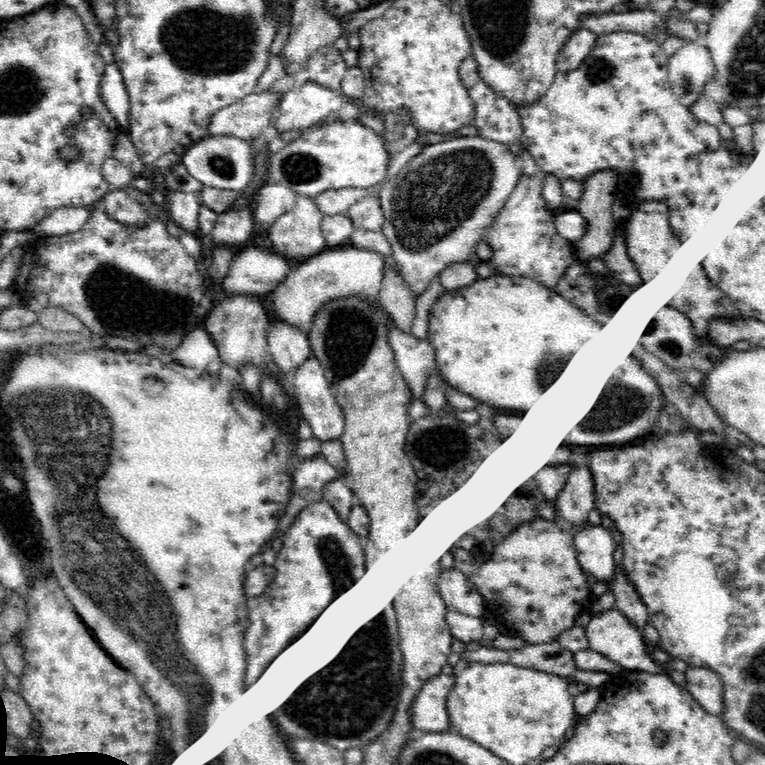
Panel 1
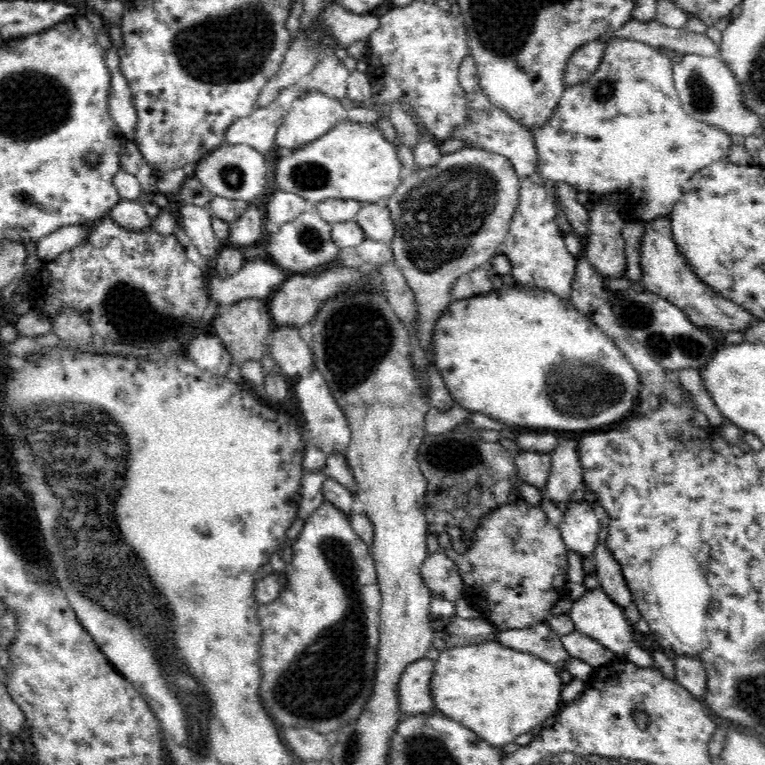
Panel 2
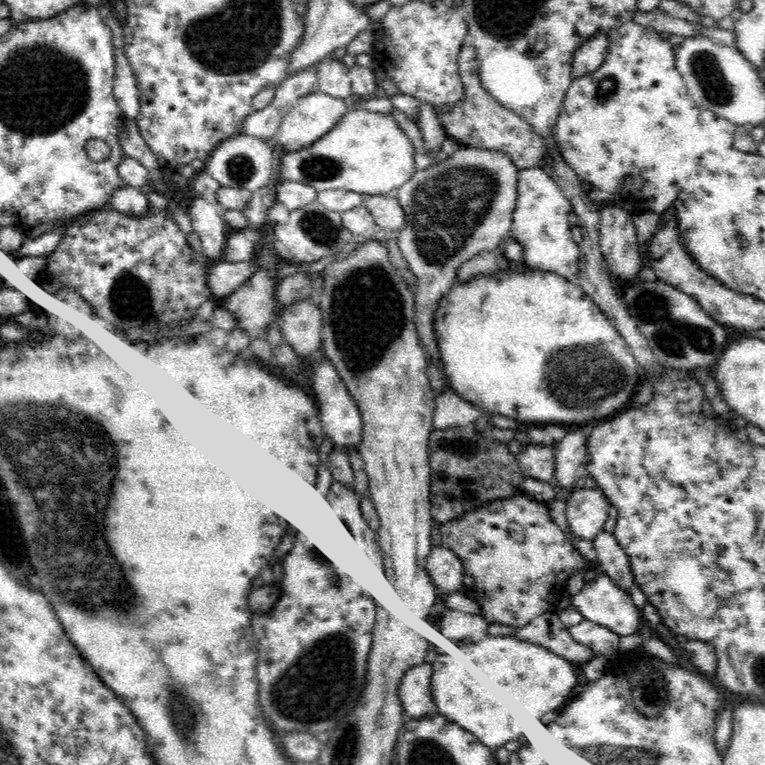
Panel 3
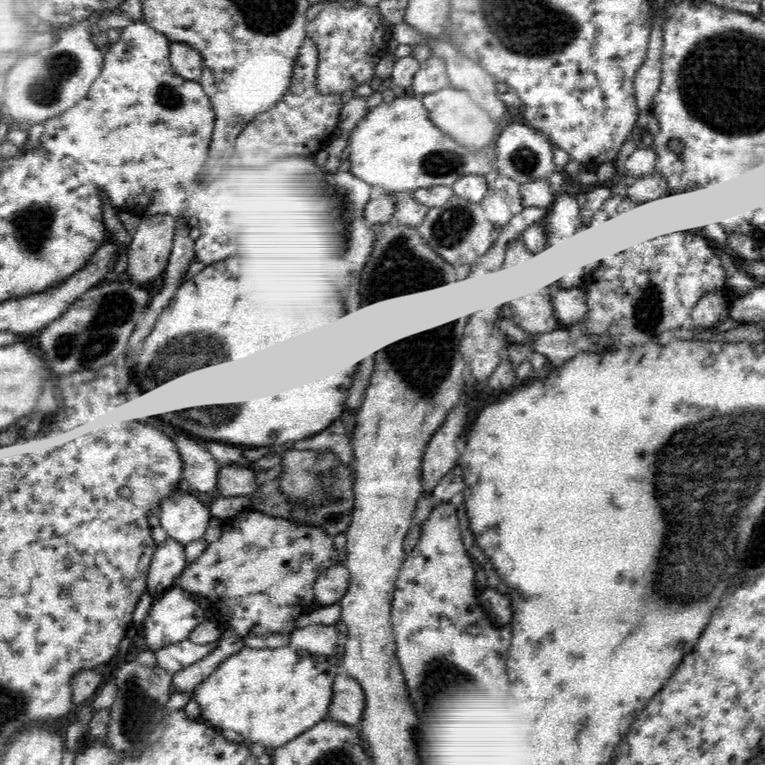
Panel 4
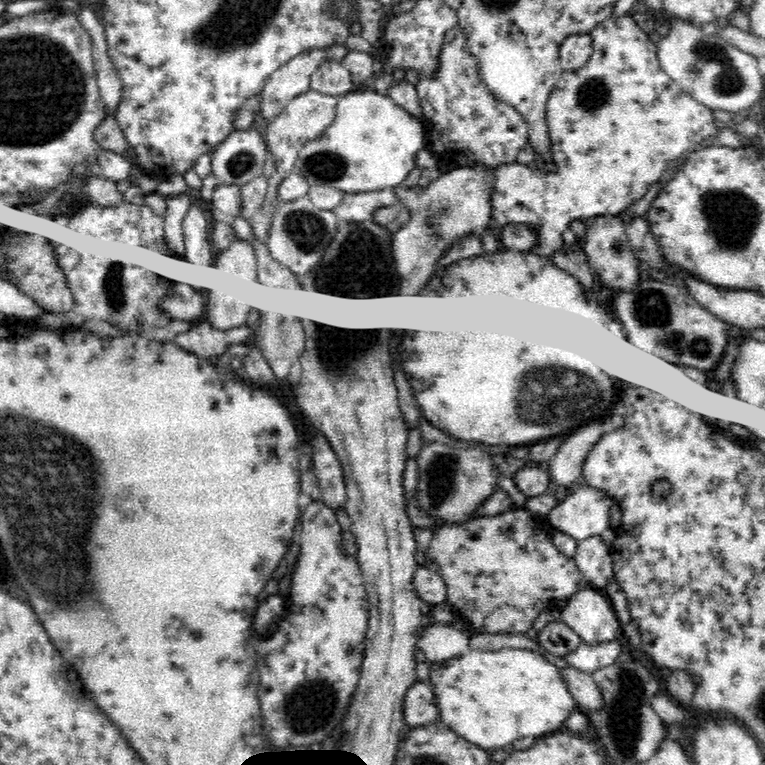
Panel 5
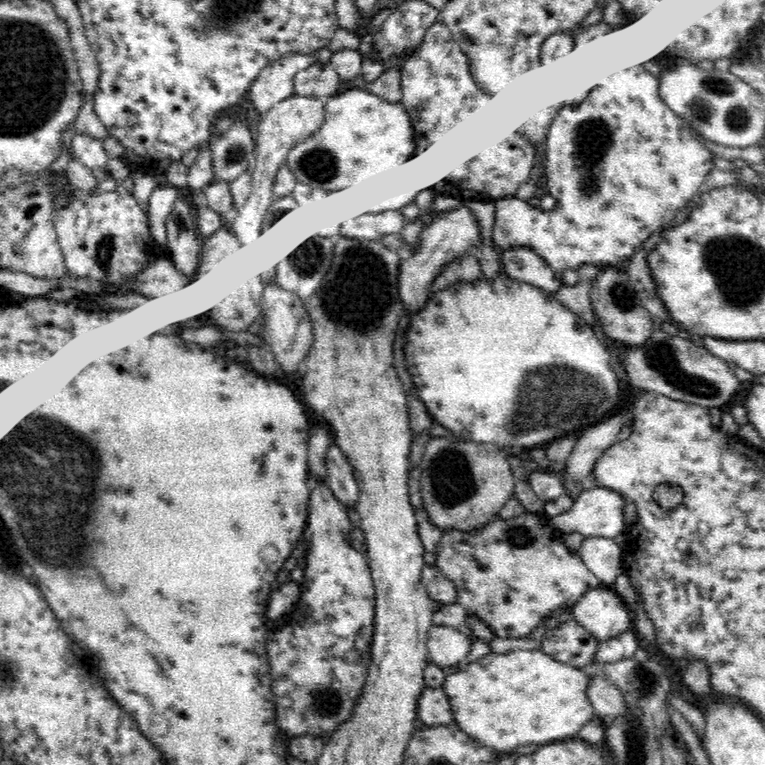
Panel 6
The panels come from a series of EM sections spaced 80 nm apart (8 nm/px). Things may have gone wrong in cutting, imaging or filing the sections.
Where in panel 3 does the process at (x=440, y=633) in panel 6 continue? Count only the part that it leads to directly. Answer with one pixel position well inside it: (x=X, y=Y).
(x=456, y=626)

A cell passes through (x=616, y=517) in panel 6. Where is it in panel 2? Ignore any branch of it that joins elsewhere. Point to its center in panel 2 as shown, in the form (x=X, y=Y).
(x=580, y=529)

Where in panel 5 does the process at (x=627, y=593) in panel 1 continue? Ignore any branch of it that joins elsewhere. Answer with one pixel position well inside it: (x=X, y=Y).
(x=593, y=558)

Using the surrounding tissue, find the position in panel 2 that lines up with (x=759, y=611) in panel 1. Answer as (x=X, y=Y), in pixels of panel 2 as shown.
(x=746, y=599)

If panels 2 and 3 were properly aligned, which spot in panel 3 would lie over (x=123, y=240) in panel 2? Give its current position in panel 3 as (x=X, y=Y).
(x=130, y=232)

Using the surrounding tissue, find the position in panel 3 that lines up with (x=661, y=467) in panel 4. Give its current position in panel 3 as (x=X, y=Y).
(x=102, y=459)

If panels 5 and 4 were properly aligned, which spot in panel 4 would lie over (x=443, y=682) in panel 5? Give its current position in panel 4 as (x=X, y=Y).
(x=321, y=677)

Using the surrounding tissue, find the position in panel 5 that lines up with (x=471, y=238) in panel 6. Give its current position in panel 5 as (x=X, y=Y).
(x=468, y=210)

